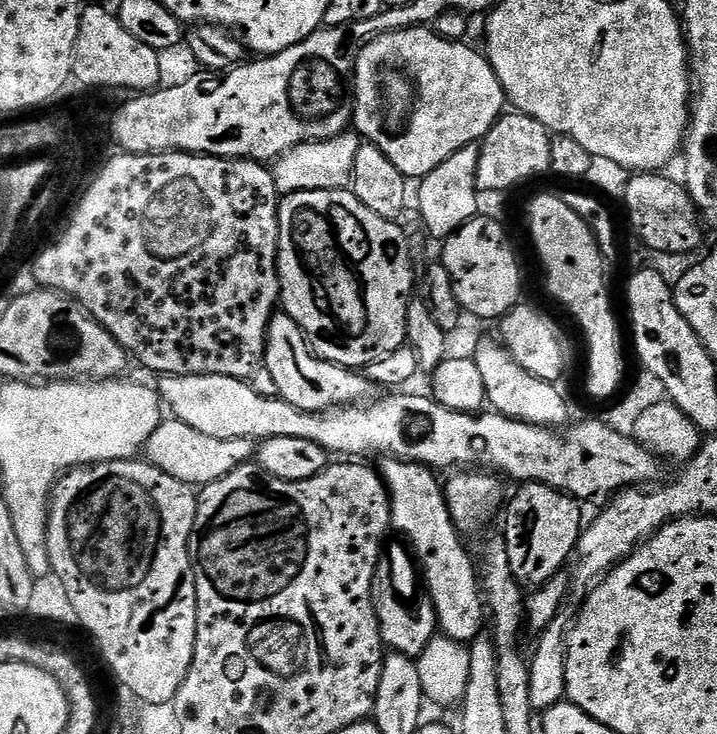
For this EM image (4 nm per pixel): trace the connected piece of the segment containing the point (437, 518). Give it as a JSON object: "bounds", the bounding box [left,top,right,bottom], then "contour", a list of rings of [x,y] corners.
{"bounds":[378,458,486,641],"contour":[[[384,458],[381,461],[378,471],[384,477],[388,499],[392,502],[392,528],[401,532],[399,535],[416,554],[436,607],[439,631],[451,640],[475,641],[481,635],[480,627],[484,622],[486,624],[482,580],[478,575],[477,565],[476,568],[472,565],[472,560],[460,541],[462,536],[448,509],[445,489],[436,481],[437,473],[427,464],[413,464],[395,458]]]}

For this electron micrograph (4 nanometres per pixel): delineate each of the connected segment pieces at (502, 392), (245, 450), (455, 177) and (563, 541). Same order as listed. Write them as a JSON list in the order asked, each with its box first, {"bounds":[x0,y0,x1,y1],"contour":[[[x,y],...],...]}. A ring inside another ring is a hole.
[{"bounds":[474,339,569,428],"contour":[[[499,339],[478,341],[474,359],[485,383],[487,403],[495,411],[527,424],[540,424],[543,428],[556,428],[569,423],[568,404],[556,389],[557,385],[551,380],[534,378],[534,374],[520,366]]]},{"bounds":[146,418,253,486],"contour":[[[175,418],[165,419],[148,440],[146,449],[147,463],[161,468],[166,474],[178,478],[189,486],[203,486],[221,480],[242,464],[253,459],[253,441],[246,438],[210,438],[210,434],[201,434],[194,426]]]},{"bounds":[420,147,481,238],"contour":[[[479,147],[458,150],[446,162],[442,162],[432,173],[423,177],[420,184],[420,216],[432,236],[451,238],[464,224],[477,215],[481,197],[478,195],[476,175],[478,174]]]},{"bounds":[502,482,582,590],"contour":[[[524,482],[517,488],[520,489],[513,496],[511,493],[502,516],[502,521],[504,520],[502,535],[514,578],[525,589],[535,590],[560,573],[568,559],[569,561],[573,559],[582,531],[582,523],[580,524],[582,504],[576,497],[545,484]]]}]

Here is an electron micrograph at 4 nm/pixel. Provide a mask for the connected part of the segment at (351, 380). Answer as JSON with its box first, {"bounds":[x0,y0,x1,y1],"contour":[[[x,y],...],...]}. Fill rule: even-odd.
{"bounds":[263,314,374,412],"contour":[[[277,314],[268,323],[263,367],[270,370],[270,378],[274,378],[274,386],[278,386],[280,399],[290,402],[290,406],[298,406],[298,410],[307,412],[324,412],[327,408],[355,406],[367,401],[374,391],[374,385],[367,375],[343,368],[340,364],[332,364],[317,356],[308,345],[304,331],[287,314]]]}

